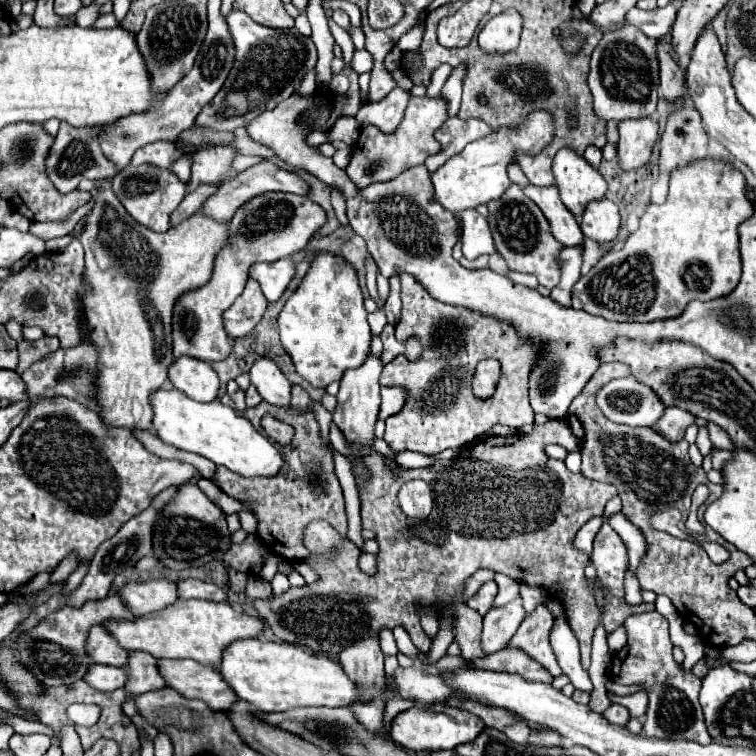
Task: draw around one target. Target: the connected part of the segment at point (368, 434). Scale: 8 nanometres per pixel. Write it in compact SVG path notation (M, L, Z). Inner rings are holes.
M371 352L367 354L365 362L359 368L349 368L345 370L341 378L341 388L337 394L337 410L333 414L333 422L339 426L339 430L355 444L361 446L371 446L373 440L373 426L377 422L377 410L381 404L379 398L379 376L383 372L383 360L379 356L373 356Z

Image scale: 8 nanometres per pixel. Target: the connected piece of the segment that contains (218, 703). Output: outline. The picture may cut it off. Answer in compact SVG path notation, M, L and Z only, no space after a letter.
M157 660L159 672L165 684L177 690L183 698L189 700L203 700L213 710L229 710L237 696L233 690L223 682L219 672L213 666L205 666L197 660Z

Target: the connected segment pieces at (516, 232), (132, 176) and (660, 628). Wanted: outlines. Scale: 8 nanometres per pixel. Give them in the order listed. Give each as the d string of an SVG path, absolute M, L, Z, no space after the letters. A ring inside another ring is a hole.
M513 184L501 200L493 200L487 204L489 206L489 226L493 232L495 248L497 252L505 258L509 270L517 272L531 272L537 276L539 284L547 286L549 290L557 286L561 278L561 262L559 262L559 252L563 250L563 244L557 242L557 238L551 234L549 220L533 200L529 200L523 190Z
M141 164L137 168L127 166L113 178L113 192L125 206L125 210L143 226L153 232L167 232L169 230L169 214L179 206L185 196L185 184L171 170L155 168L151 164Z
M659 612L635 614L625 620L627 630L627 646L623 646L611 662L609 678L617 684L643 684L649 694L649 708L643 724L643 734L653 738L669 738L669 740L695 740L699 744L709 744L709 732L703 722L701 704L697 700L701 680L691 672L683 672L681 666L671 656L671 638L669 638L669 622L661 618Z

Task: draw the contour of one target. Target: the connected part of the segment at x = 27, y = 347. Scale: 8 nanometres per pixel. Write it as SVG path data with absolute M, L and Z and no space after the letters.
M41 338L41 340L35 340L35 342L29 342L29 340L23 340L19 344L19 366L17 366L17 374L23 374L25 370L29 370L35 362L43 360L47 354L55 352L59 348L59 342L57 338Z

